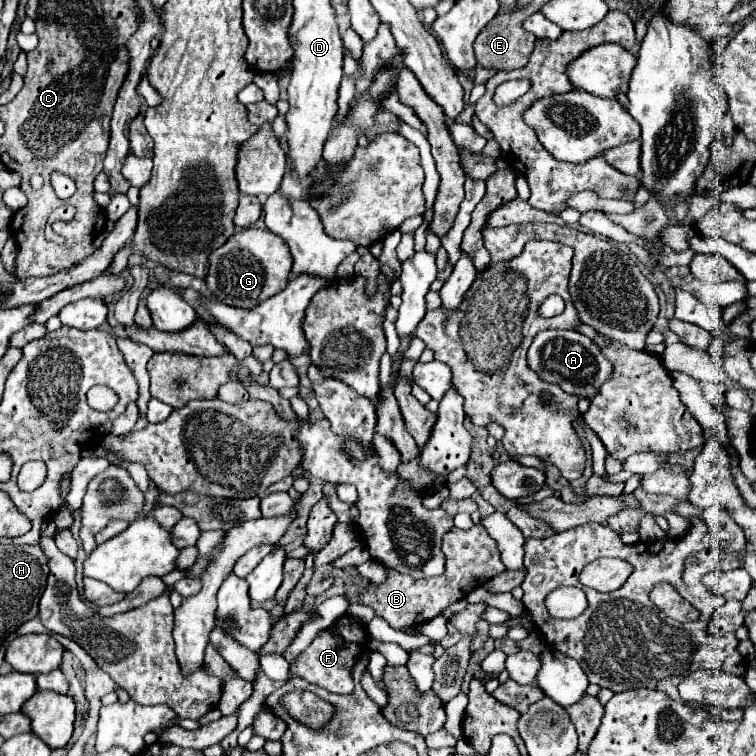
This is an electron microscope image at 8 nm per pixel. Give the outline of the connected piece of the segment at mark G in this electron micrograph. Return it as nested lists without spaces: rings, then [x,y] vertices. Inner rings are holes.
[[[244,228],[228,238],[224,246],[210,254],[210,270],[206,284],[210,292],[224,304],[238,308],[254,308],[270,296],[286,288],[292,270],[290,250],[270,230]]]

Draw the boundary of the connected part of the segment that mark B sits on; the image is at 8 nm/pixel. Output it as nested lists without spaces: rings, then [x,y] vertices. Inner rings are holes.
[[[476,524],[470,530],[452,528],[448,534],[444,534],[441,550],[446,558],[446,572],[442,576],[416,580],[408,574],[400,574],[398,570],[386,568],[386,580],[378,586],[368,582],[364,588],[360,588],[358,602],[370,606],[376,612],[376,616],[384,618],[394,630],[406,630],[412,626],[420,626],[436,616],[442,616],[450,602],[458,602],[480,584],[504,572],[504,564],[500,560],[496,542],[488,536],[482,524]]]

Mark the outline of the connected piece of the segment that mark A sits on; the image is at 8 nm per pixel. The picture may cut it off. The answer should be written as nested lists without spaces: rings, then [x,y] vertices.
[[[544,330],[538,332],[526,352],[528,366],[546,382],[558,384],[566,394],[578,398],[592,398],[598,394],[600,386],[612,378],[612,362],[602,354],[602,350],[586,336],[574,330]]]

